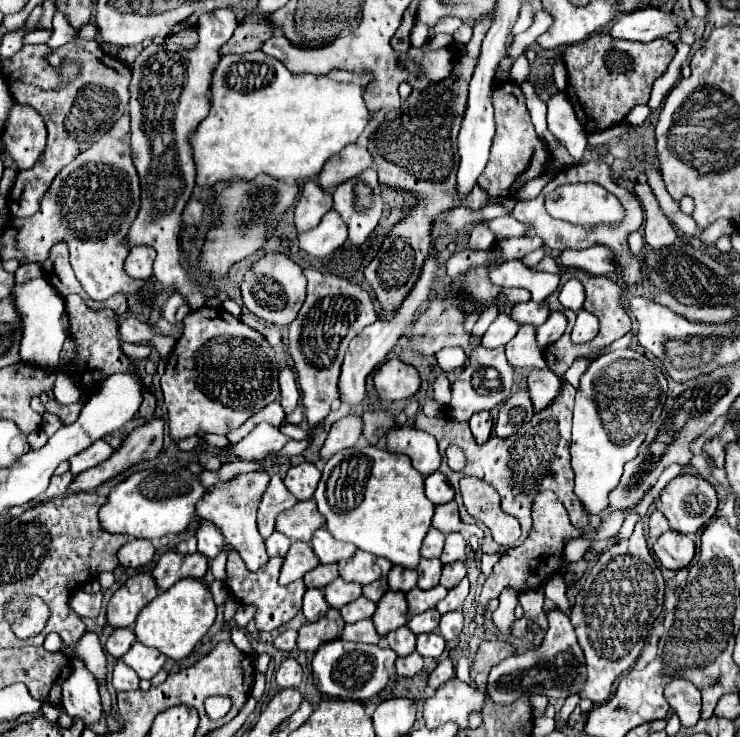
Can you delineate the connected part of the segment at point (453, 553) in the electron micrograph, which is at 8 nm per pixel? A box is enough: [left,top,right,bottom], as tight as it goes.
[440,533,466,563]

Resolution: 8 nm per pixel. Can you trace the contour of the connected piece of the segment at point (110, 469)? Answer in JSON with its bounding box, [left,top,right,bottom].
[70,419,164,493]

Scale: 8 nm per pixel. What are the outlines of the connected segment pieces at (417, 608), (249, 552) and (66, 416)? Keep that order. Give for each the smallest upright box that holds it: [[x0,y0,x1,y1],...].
[[406,585,448,615],[196,471,270,571],[44,401,84,423]]

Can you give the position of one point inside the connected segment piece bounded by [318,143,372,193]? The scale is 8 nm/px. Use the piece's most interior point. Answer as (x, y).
(354, 159)

